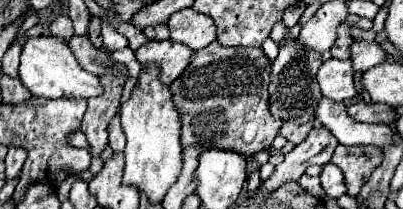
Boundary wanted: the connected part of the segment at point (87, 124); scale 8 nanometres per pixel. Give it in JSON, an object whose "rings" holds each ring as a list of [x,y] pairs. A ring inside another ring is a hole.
{"rings":[[[113,72],[101,76],[103,94],[87,100],[85,118],[81,120],[81,132],[87,136],[91,158],[101,156],[101,152],[109,146],[107,142],[107,124],[115,116],[119,108],[119,98],[123,90],[123,80]]]}

